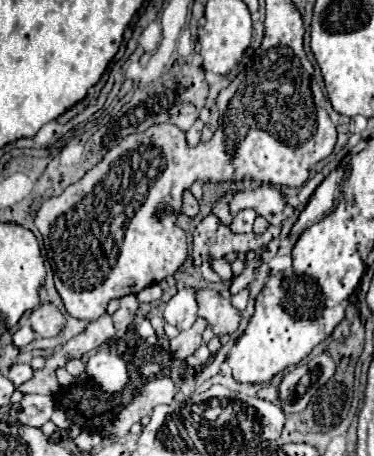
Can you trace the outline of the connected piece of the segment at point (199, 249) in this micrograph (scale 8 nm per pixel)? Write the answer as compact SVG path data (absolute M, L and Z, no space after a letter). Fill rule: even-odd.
M206 216L194 230L192 238L192 256L196 264L202 264L204 260L212 260L218 256L226 256L230 252L238 254L246 253L252 248L260 248L262 244L268 244L272 238L278 238L280 227L270 226L262 236L250 234L236 234L230 228L222 226L216 216ZM256 240L262 244L256 244Z

